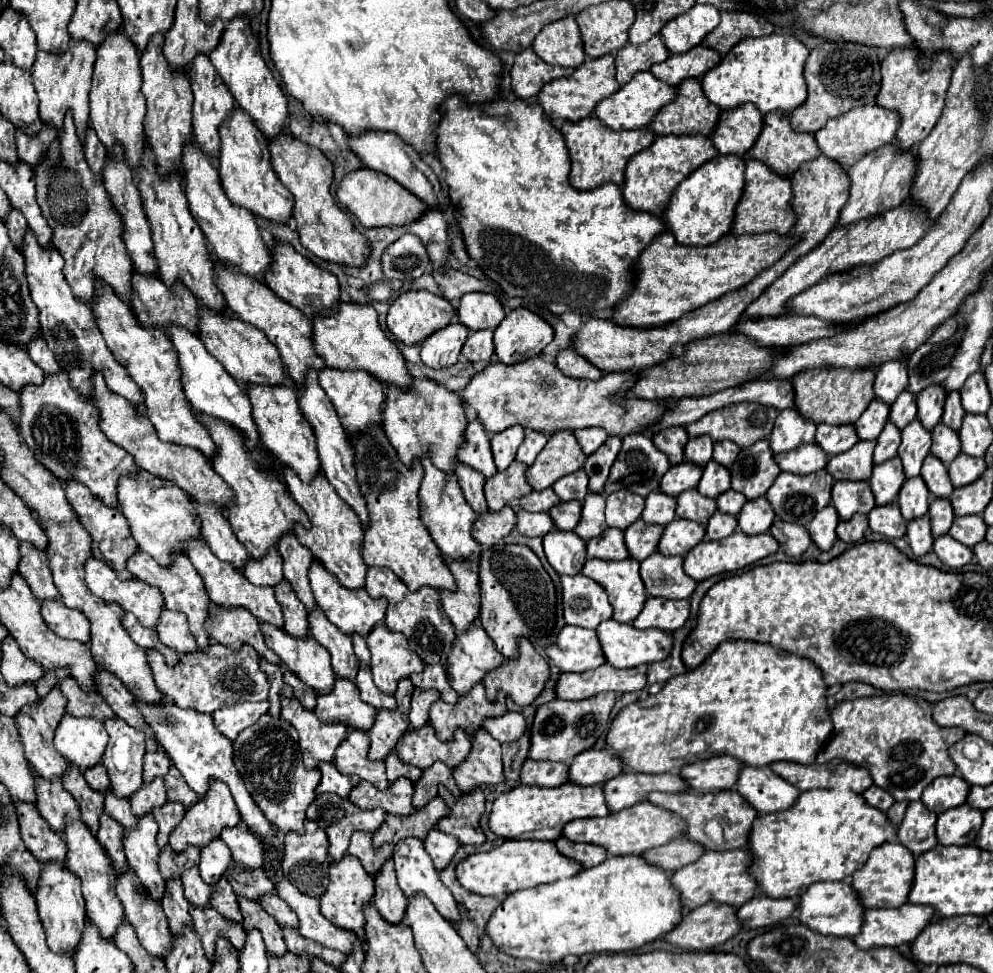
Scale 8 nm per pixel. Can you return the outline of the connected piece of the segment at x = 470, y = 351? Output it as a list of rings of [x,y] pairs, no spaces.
[[[474,331],[464,343],[462,355],[468,361],[486,361],[490,363],[490,357],[494,355],[494,343],[492,343],[492,331]]]

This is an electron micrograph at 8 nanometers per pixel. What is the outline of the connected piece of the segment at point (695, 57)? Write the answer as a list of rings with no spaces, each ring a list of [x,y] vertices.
[[[698,45],[698,47],[692,47],[688,53],[670,55],[664,63],[652,65],[650,71],[660,81],[664,81],[672,87],[678,87],[688,77],[702,79],[702,75],[706,71],[714,69],[716,65],[720,65],[720,61],[722,61],[720,53],[716,53],[714,49],[708,49],[704,45]]]

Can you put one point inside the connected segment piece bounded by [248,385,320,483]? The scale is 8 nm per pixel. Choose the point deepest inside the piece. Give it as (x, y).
(282, 427)

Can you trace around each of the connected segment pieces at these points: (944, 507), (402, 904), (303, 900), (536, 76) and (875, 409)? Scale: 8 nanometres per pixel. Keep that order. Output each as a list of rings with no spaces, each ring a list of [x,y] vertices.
[[[936,497],[932,503],[930,503],[930,523],[932,523],[932,537],[940,537],[940,535],[946,535],[948,529],[952,527],[952,521],[954,521],[954,509],[952,509],[952,503],[946,499],[946,497]]]
[[[390,859],[384,863],[380,875],[376,875],[374,881],[376,881],[376,895],[372,901],[374,907],[388,923],[402,923],[404,909],[408,907],[408,899],[396,883],[394,863]]]
[[[276,869],[276,883],[274,883],[276,895],[282,897],[290,909],[300,917],[300,935],[328,947],[328,949],[336,949],[342,953],[352,953],[352,945],[356,943],[356,939],[360,943],[364,941],[364,935],[358,935],[354,931],[346,931],[346,929],[338,929],[334,927],[322,913],[320,913],[320,903],[314,897],[308,897],[304,893],[300,893],[294,885],[290,885],[290,881],[286,877],[282,877],[282,869]]]
[[[524,49],[516,55],[512,67],[512,89],[516,97],[530,99],[536,97],[546,83],[560,77],[568,77],[572,73],[572,67],[552,67],[540,61],[540,57],[532,49]]]
[[[874,399],[868,405],[868,409],[860,415],[860,419],[854,423],[858,437],[866,441],[876,439],[888,421],[888,413],[890,413],[890,405],[880,399]]]

